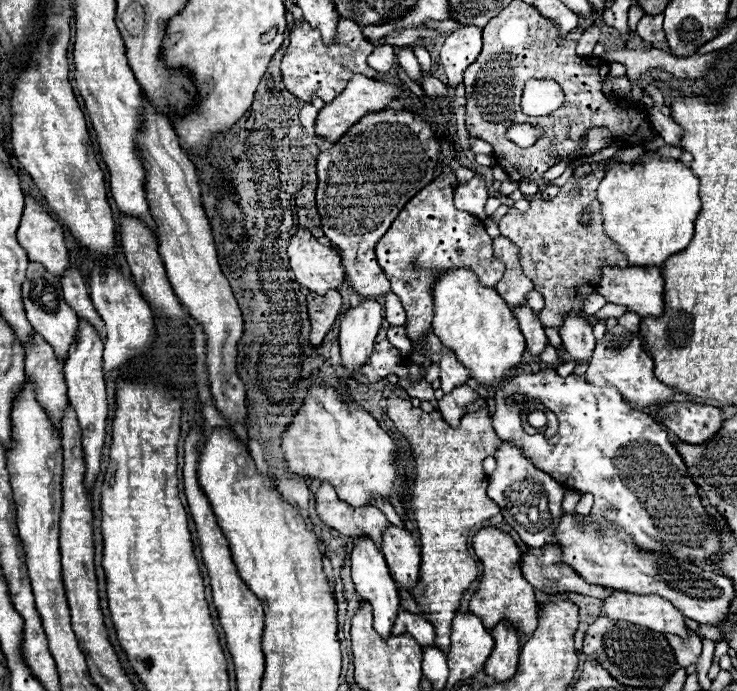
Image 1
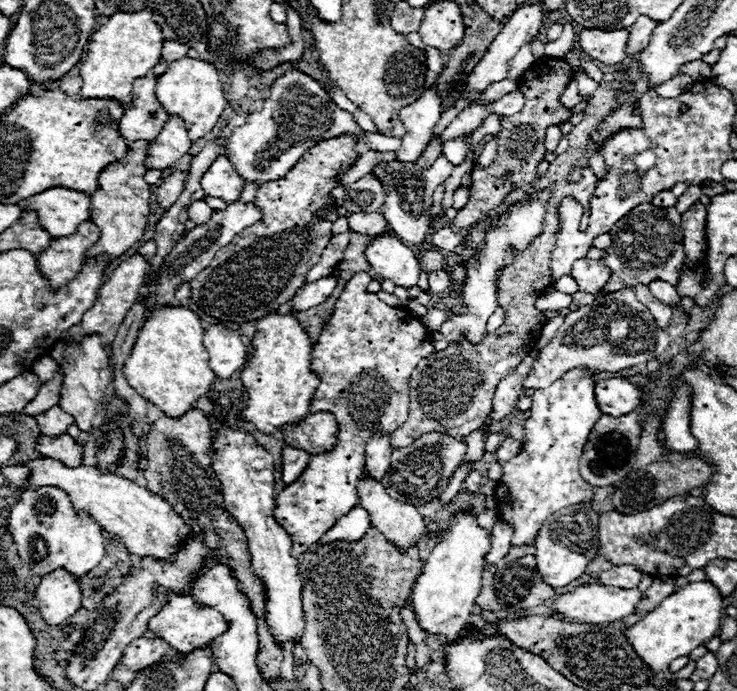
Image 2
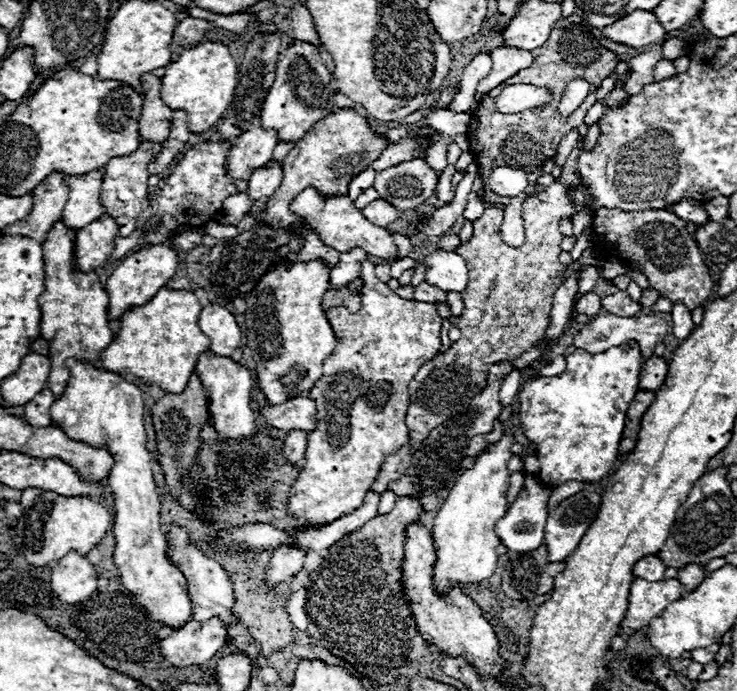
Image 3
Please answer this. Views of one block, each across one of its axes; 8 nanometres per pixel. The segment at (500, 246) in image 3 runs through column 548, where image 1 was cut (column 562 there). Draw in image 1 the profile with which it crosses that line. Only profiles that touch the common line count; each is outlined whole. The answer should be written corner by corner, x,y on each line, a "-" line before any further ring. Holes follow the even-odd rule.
604,166
594,170
588,176
572,176
560,192
552,200
532,200
528,212
520,212
510,208
506,216
500,218
502,236
510,238
520,248
520,264
524,274
534,282
536,290
544,296
546,306
538,314
544,326
560,328
564,322
564,314
574,310
582,314
582,304
588,294
592,294
600,284
600,268
602,264
626,268
628,260
620,252
618,244
614,244
602,228
600,202
596,198
598,184
604,176
-
588,208
592,214
592,224
584,228
580,224
580,212

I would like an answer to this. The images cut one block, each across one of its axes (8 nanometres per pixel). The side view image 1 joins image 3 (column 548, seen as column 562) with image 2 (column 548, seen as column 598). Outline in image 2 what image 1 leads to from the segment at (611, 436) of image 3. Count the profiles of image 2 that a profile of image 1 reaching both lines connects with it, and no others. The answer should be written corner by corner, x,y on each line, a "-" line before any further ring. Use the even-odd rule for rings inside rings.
580,370
566,372
560,380
532,396
530,418
524,424
524,446
518,456
500,462
502,476
496,482
498,518
514,528
512,546
534,544
542,522
560,508
590,502
592,486
578,472
578,460
590,430
600,418
594,400
594,374

